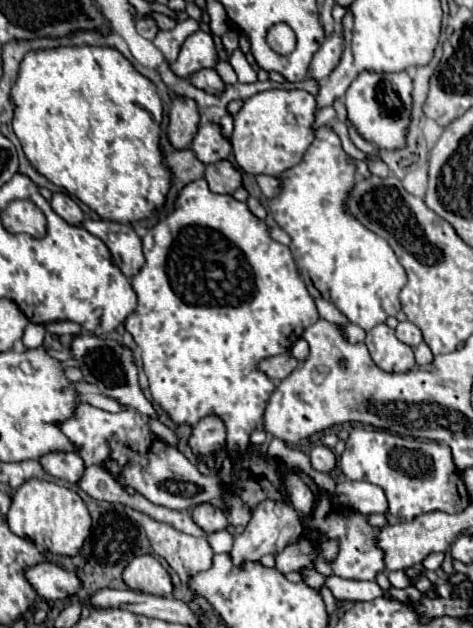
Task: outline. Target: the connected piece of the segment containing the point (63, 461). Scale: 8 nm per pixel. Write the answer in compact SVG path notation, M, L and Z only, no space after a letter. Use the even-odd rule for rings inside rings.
M47 453L39 461L53 477L69 483L79 483L81 475L85 473L85 463L81 463L77 453Z

